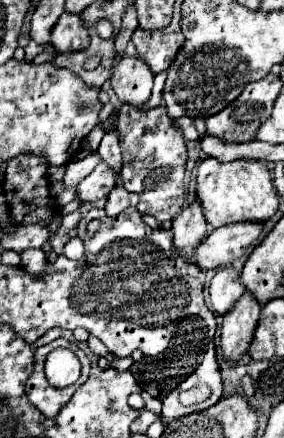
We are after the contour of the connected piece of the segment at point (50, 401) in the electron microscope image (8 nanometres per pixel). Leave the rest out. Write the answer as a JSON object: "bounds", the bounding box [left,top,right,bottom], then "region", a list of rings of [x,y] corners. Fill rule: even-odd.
{"bounds":[25,339,90,417],"region":[[[56,339],[40,349],[36,349],[36,355],[34,355],[34,371],[30,375],[25,385],[25,393],[28,395],[28,399],[32,401],[32,405],[36,405],[46,417],[54,417],[58,415],[58,411],[70,401],[70,395],[74,395],[78,387],[88,379],[88,373],[90,373],[90,361],[88,357],[84,355],[84,351],[80,351],[76,347],[76,343],[70,343],[66,339]],[[58,347],[66,347],[70,351],[74,351],[82,363],[82,375],[78,379],[78,383],[70,385],[70,387],[64,387],[64,389],[58,389],[51,386],[44,375],[44,361],[48,357],[48,353],[52,349],[58,349]]]}

